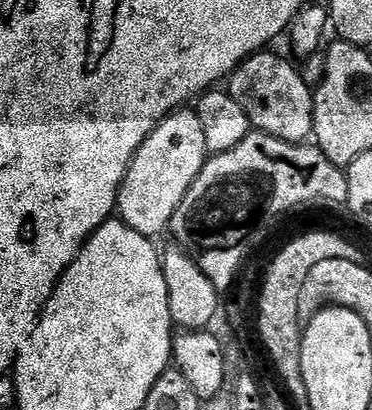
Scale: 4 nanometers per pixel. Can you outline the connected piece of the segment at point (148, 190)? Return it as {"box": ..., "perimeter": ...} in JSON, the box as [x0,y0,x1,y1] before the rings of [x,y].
{"box":[117,108,207,239],"perimeter":[[[190,108],[175,110],[140,144],[118,190],[117,217],[148,239],[157,239],[157,234],[165,235],[176,208],[180,208],[184,196],[188,196],[188,188],[192,188],[196,176],[200,176],[207,157],[200,116]]]}

